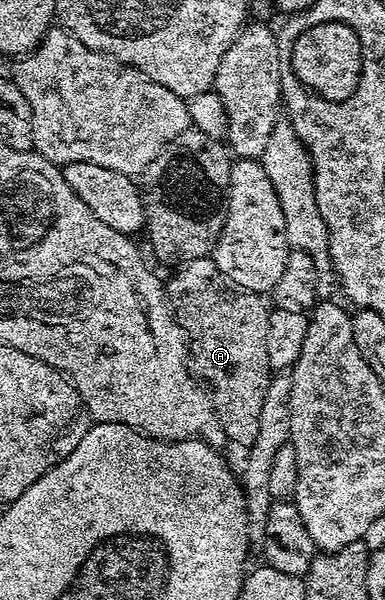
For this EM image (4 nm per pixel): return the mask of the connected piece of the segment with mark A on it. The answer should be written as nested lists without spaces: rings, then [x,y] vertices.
[[[211,255],[179,265],[173,272],[176,273],[166,280],[166,295],[186,337],[190,371],[210,393],[225,437],[246,450],[258,438],[262,402],[274,375],[266,355],[269,305],[264,305],[257,293],[229,282]]]

